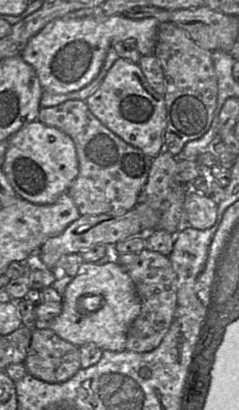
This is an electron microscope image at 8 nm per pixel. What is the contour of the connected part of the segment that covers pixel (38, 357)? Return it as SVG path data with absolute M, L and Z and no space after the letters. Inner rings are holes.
M38 325L32 329L23 364L32 376L48 383L61 383L81 368L79 347L62 339L50 328Z

